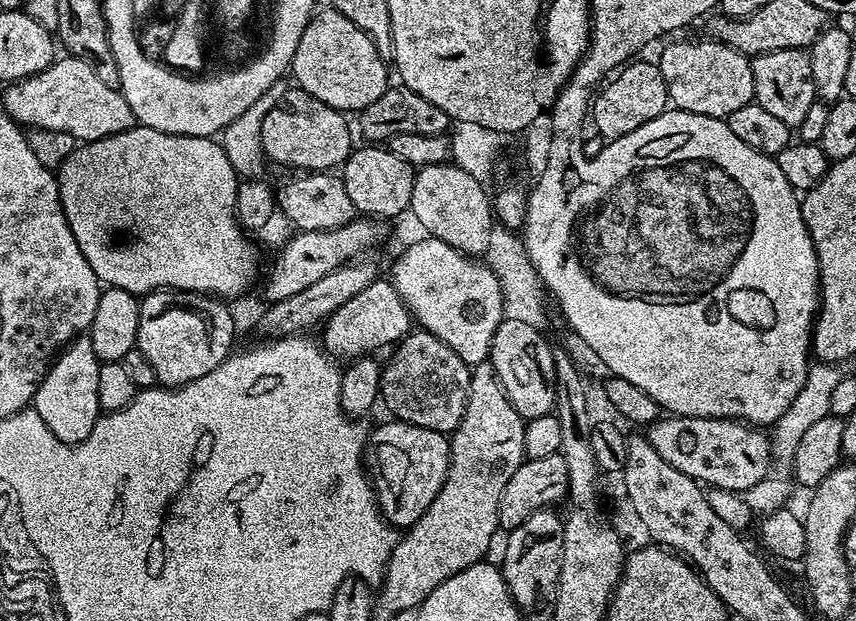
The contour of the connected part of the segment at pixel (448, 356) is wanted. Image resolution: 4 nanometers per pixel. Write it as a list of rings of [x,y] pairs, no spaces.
[[[413,330],[391,349],[392,357],[383,365],[380,374],[380,400],[392,411],[395,419],[403,424],[422,426],[426,430],[434,430],[451,434],[462,422],[462,414],[466,414],[466,398],[470,394],[470,378],[472,369],[462,362],[446,342],[439,340],[434,334],[423,330]]]

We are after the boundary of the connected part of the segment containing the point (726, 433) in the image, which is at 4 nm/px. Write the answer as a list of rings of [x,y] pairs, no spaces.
[[[661,415],[647,429],[646,436],[651,444],[674,469],[680,470],[690,478],[705,485],[739,492],[750,490],[756,482],[762,482],[768,475],[768,467],[773,467],[772,442],[767,431],[749,426],[738,420],[719,420],[718,418],[698,418],[697,416]]]

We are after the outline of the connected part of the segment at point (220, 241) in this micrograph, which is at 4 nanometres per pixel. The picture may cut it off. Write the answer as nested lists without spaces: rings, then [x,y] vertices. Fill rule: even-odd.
[[[134,126],[122,134],[107,136],[101,140],[90,140],[81,143],[66,158],[63,168],[59,169],[60,201],[66,214],[66,222],[70,222],[70,230],[74,234],[74,242],[78,242],[78,250],[86,254],[86,262],[90,262],[90,270],[100,279],[101,285],[133,292],[137,298],[143,298],[149,292],[171,290],[173,292],[201,292],[203,296],[213,298],[229,298],[240,296],[252,284],[252,279],[261,271],[260,256],[250,241],[244,240],[246,233],[236,220],[236,185],[238,177],[234,166],[230,166],[230,158],[226,158],[223,143],[207,136],[179,136],[166,134],[162,130],[154,130],[143,126]]]

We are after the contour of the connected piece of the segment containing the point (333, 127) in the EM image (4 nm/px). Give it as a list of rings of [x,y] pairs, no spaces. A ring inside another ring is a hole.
[[[298,86],[289,87],[287,94],[284,95],[284,103],[279,104],[274,110],[270,110],[270,114],[266,114],[266,118],[262,118],[262,130],[258,133],[260,137],[260,147],[264,149],[264,155],[269,161],[272,160],[276,164],[286,164],[290,168],[300,168],[296,170],[305,170],[307,173],[315,174],[317,172],[326,172],[336,170],[343,165],[349,154],[354,151],[354,143],[352,144],[352,132],[348,129],[349,117],[343,112],[339,112],[337,108],[326,106],[326,102],[318,102],[318,98],[311,96],[306,90],[302,90]]]

